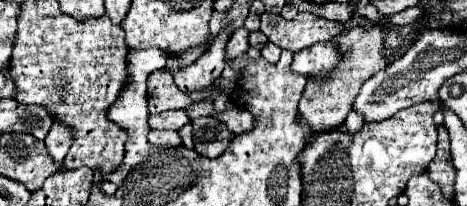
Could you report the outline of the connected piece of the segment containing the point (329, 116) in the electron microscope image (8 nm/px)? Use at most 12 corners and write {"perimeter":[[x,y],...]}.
{"perimeter":[[367,17],[339,37],[345,57],[309,79],[299,113],[315,133],[345,123],[361,85],[387,67]]}

